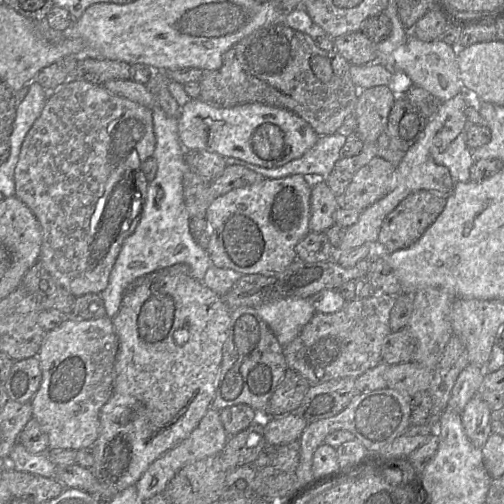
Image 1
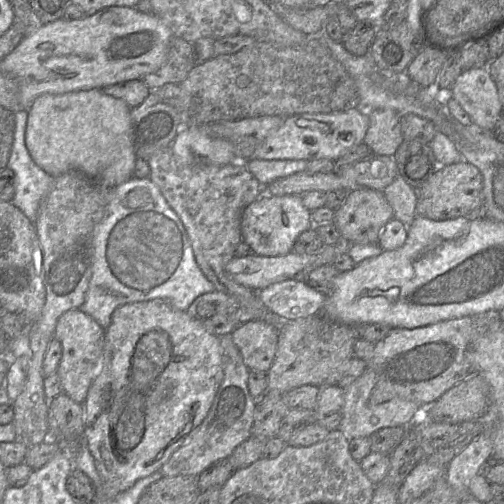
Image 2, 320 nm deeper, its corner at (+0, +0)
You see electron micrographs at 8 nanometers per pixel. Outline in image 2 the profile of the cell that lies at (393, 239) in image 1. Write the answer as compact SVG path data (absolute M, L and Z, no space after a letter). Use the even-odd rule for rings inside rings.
M464 159L439 167L417 188L416 213L435 220L448 220L466 216L483 197L483 177L480 170Z

